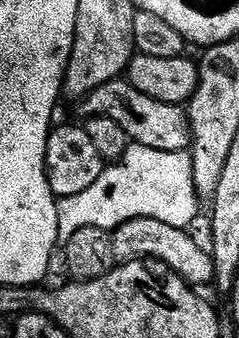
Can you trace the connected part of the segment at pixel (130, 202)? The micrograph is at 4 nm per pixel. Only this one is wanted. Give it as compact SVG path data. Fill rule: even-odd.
M132 143L122 159L104 166L101 177L85 193L58 200L58 205L59 234L66 240L77 229L96 227L112 232L134 219L165 221L165 225L187 229L199 215L201 200L195 192L193 161L187 151L162 151Z

